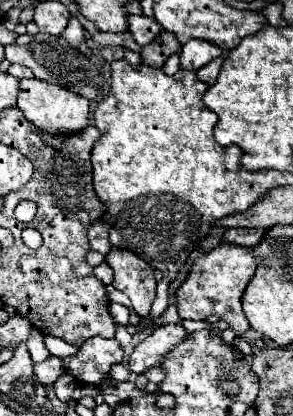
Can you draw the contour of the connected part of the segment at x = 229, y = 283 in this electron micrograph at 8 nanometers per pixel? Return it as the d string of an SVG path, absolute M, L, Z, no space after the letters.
M237 244L217 246L215 250L201 256L193 264L187 280L177 290L179 316L189 320L203 320L209 314L219 314L223 320L229 322L229 328L235 330L237 336L243 336L249 328L249 322L241 308L241 296L247 284L251 282L251 278L255 276L255 270L257 270L257 258L253 254L253 248L245 248Z

